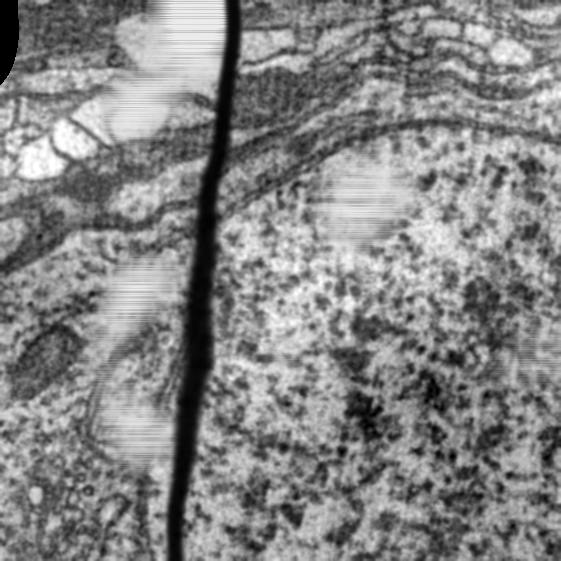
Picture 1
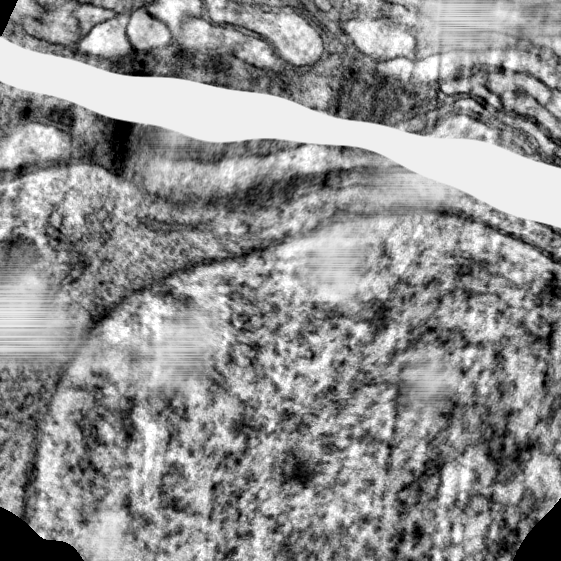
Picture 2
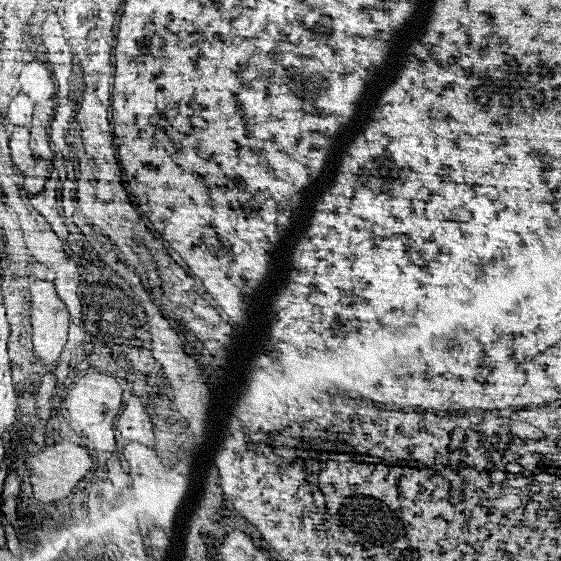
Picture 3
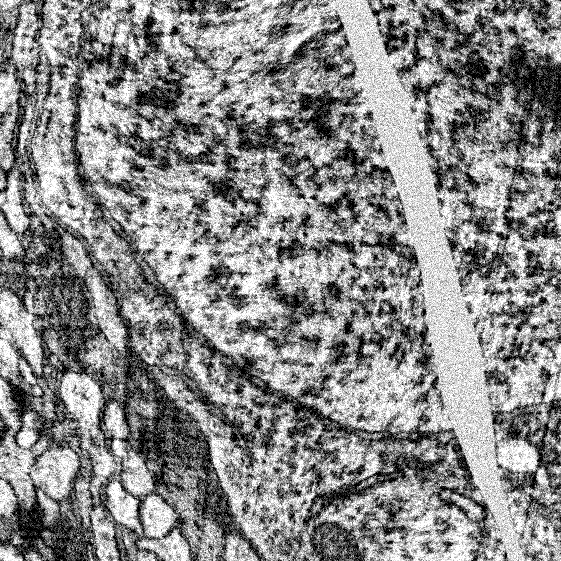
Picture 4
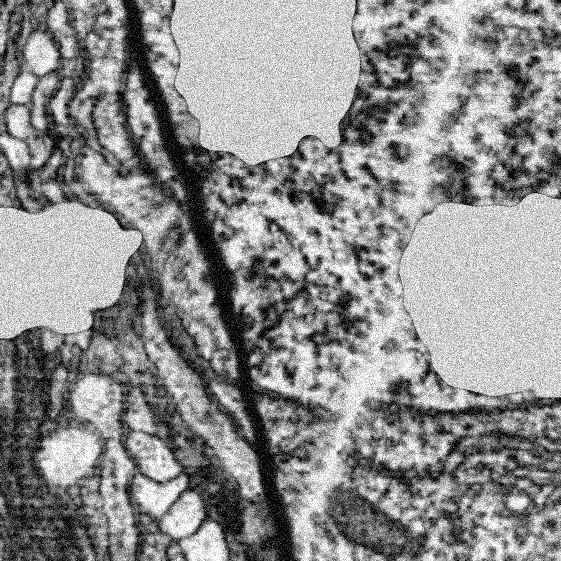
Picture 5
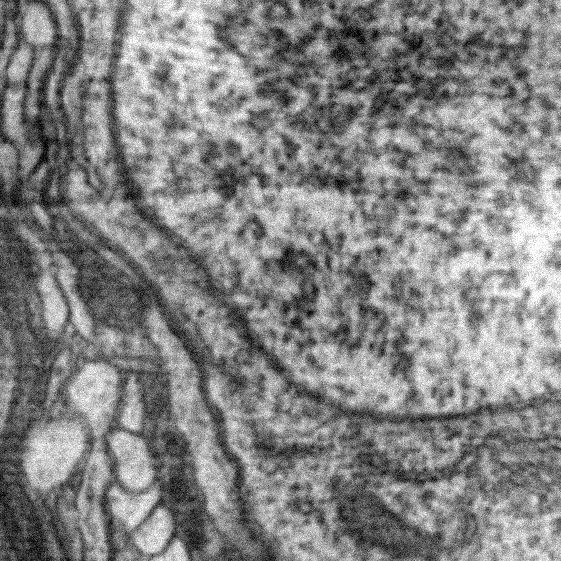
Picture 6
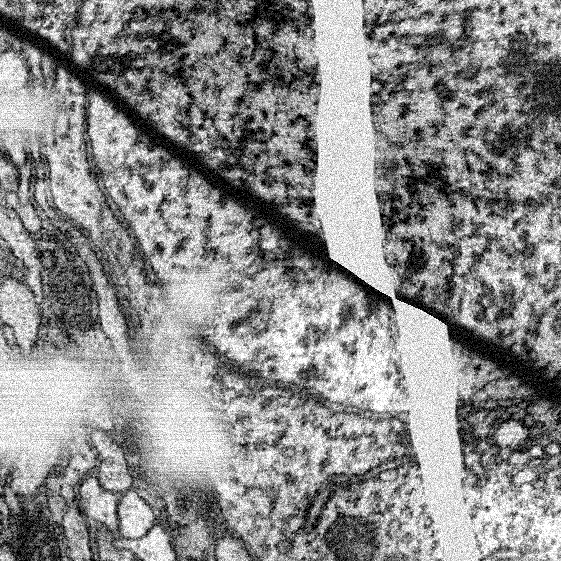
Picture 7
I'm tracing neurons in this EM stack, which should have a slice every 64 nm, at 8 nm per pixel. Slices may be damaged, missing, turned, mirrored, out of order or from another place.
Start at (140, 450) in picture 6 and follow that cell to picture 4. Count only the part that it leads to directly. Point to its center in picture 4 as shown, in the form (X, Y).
(137, 480)

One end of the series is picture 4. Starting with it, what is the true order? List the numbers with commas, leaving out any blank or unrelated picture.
4, 7, 2, 3, 1, 5, 6

